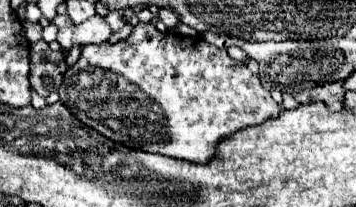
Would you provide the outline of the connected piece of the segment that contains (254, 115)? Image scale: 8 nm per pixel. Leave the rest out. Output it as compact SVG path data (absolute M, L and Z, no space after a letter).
M138 24L134 26L132 34L116 44L104 42L100 46L88 46L88 74L84 66L74 66L64 74L64 82L62 82L62 90L58 92L62 104L66 104L66 108L80 120L84 122L88 128L94 128L98 134L126 146L126 148L134 148L134 150L142 150L142 152L154 152L154 154L164 154L164 156L172 156L172 158L180 158L180 160L188 160L188 162L198 162L198 164L206 164L216 156L216 148L218 142L224 138L230 138L234 132L248 128L248 126L258 126L270 118L276 118L280 114L280 106L274 102L274 98L270 96L270 92L260 84L258 76L252 74L242 62L232 60L228 56L226 50L220 50L212 44L208 44L206 40L202 40L200 36L178 36L178 34L162 34L156 30L156 26L152 24Z

